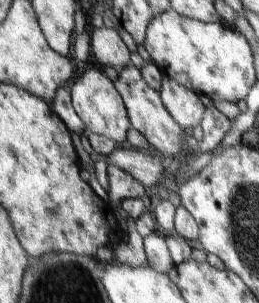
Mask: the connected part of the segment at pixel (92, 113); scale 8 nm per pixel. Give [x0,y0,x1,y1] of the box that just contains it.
[71,67,133,142]

